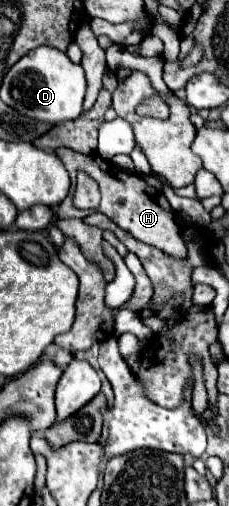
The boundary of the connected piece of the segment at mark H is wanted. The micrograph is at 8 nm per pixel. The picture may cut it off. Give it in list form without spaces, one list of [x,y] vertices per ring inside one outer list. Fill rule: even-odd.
[[[58,148],[56,156],[62,160],[62,164],[66,166],[66,170],[70,172],[70,194],[64,198],[64,202],[58,206],[56,216],[58,218],[84,218],[88,216],[88,210],[78,210],[72,199],[75,192],[77,172],[78,170],[86,170],[98,184],[100,184],[100,192],[102,192],[102,202],[96,208],[98,212],[104,212],[108,218],[112,218],[120,228],[128,230],[134,238],[138,238],[144,244],[156,246],[162,252],[174,256],[174,258],[186,258],[186,246],[184,240],[180,236],[178,230],[178,222],[176,222],[176,212],[170,208],[168,200],[164,194],[156,192],[154,186],[146,184],[146,180],[142,176],[136,176],[132,172],[120,170],[116,168],[112,162],[100,158],[98,154],[78,154],[70,148]]]

